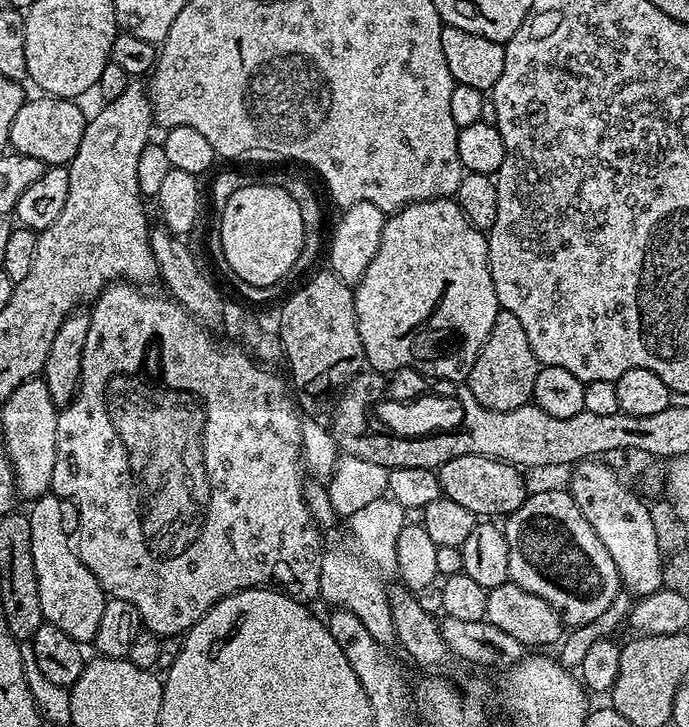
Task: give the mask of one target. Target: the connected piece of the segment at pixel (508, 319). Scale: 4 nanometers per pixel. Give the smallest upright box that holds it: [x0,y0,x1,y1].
[466,310,541,412]

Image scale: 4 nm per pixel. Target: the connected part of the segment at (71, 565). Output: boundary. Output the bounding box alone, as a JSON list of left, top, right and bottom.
[26,494,106,646]

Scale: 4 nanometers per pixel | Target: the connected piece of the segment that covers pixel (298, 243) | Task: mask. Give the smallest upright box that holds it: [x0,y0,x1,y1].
[218,185,304,288]

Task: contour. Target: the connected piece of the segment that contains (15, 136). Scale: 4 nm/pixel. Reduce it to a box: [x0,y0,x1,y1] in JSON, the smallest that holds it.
[8,95,86,166]

